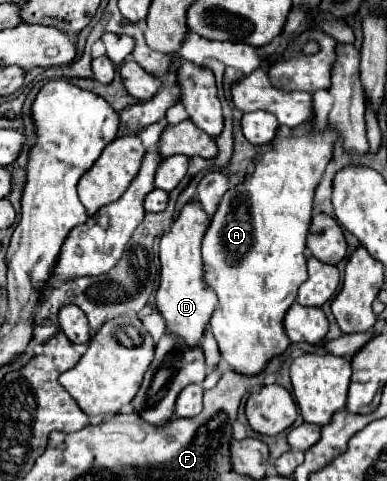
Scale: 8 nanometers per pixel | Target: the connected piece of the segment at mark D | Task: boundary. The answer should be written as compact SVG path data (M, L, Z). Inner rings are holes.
M191 200L183 206L179 216L175 218L171 230L163 234L159 244L159 260L161 260L161 282L155 294L157 308L161 310L167 328L179 334L187 346L199 346L203 332L209 324L211 312L217 306L217 298L213 290L207 290L207 282L203 282L203 258L201 258L201 240L205 230L209 228L207 214L199 210L199 202Z

